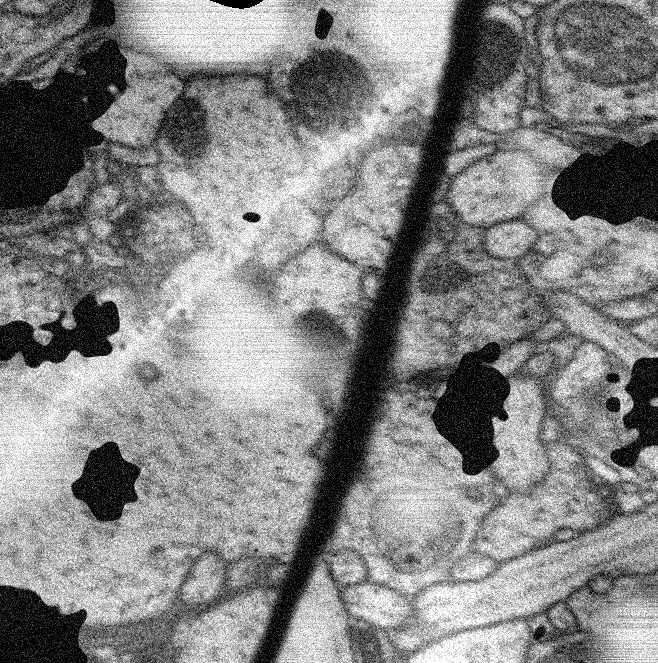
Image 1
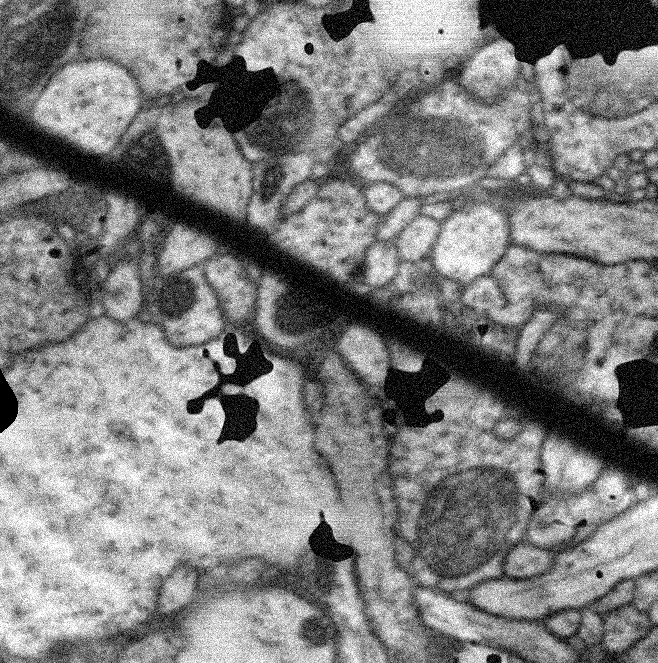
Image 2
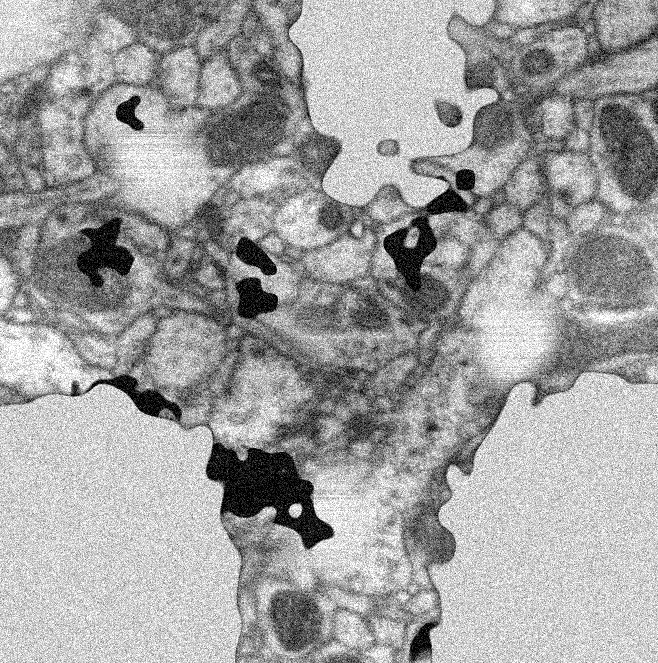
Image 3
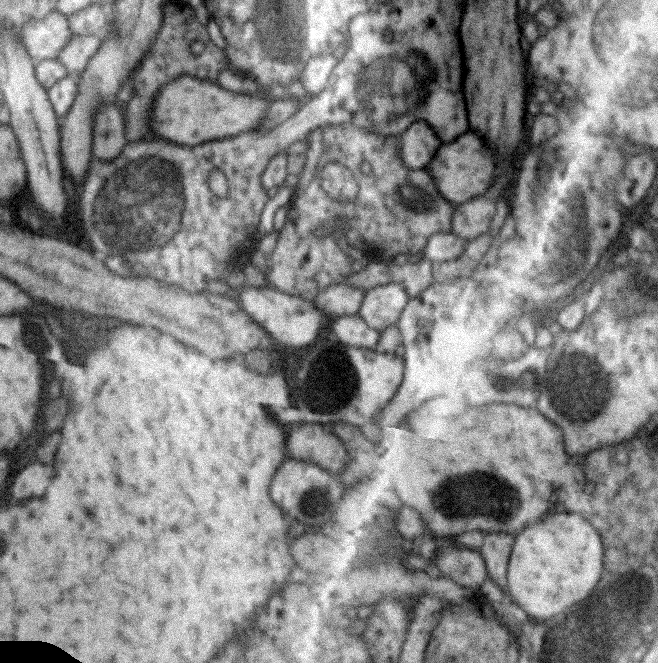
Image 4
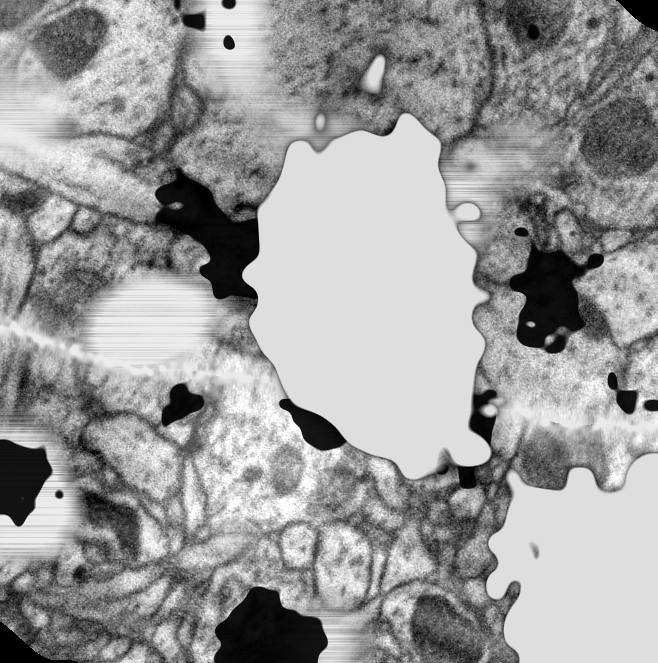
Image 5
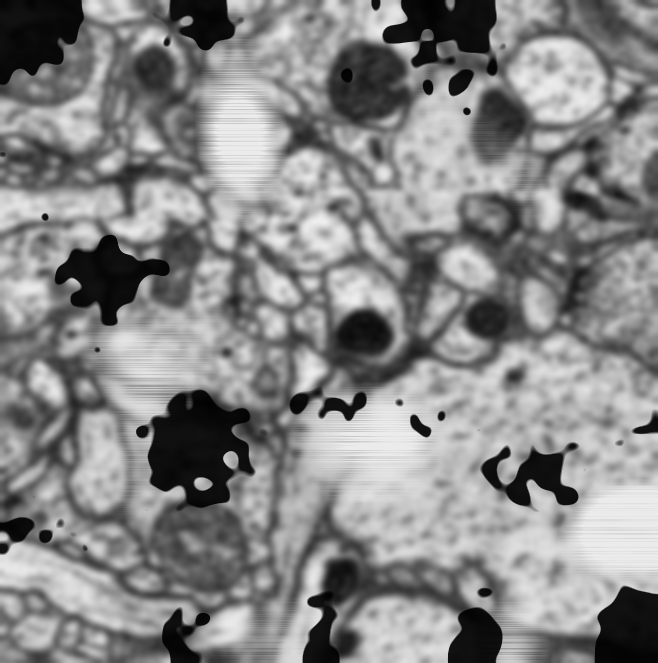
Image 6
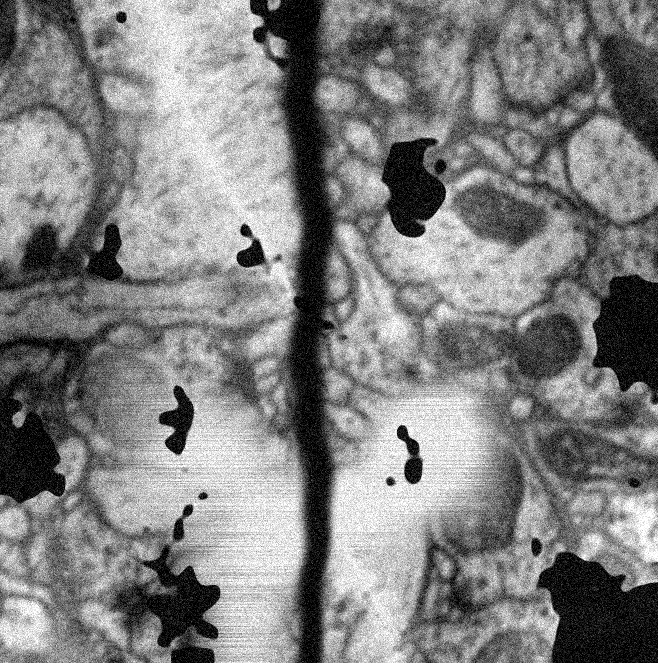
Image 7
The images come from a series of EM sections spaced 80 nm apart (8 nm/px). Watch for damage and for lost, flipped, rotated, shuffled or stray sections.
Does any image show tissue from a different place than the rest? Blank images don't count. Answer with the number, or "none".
3

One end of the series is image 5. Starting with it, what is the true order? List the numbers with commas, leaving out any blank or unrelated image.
5, 1, 6, 2, 4, 7

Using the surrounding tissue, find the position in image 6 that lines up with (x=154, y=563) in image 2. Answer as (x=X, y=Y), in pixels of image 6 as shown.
(x=505, y=575)

